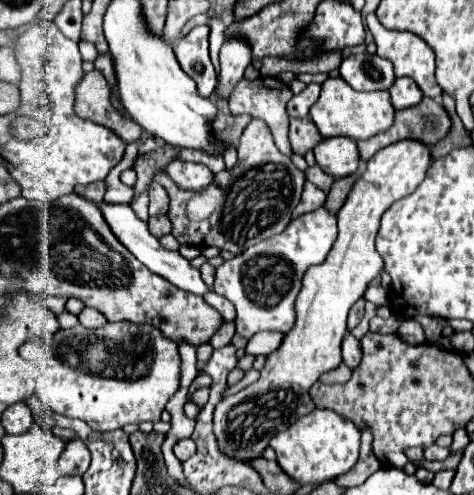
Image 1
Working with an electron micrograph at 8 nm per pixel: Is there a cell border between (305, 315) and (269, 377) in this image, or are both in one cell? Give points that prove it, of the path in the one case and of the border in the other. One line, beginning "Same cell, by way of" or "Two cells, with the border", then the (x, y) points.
Same cell, by way of (295, 347)

